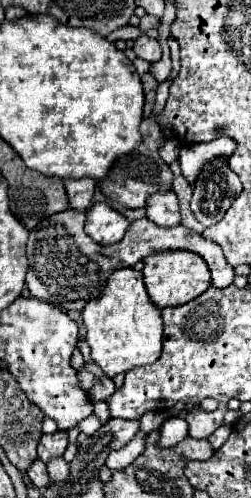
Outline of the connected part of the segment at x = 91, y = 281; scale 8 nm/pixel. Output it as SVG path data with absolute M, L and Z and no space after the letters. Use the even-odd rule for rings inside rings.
M67 209L61 213L55 213L47 219L43 219L35 229L29 233L29 243L27 243L27 259L29 259L29 273L27 273L27 289L31 291L33 297L41 301L49 301L55 307L61 307L61 311L71 311L71 309L83 309L91 299L97 299L97 293L105 287L109 275L115 269L123 267L133 267L137 261L143 257L157 253L157 251L169 251L169 249L187 249L195 251L201 255L209 271L213 273L213 285L215 287L227 287L233 283L235 271L227 263L223 249L215 243L205 239L203 235L183 227L175 225L171 229L159 227L155 223L149 223L147 219L133 221L117 245L111 247L95 247L95 241L85 233L83 225L87 221L87 213Z

